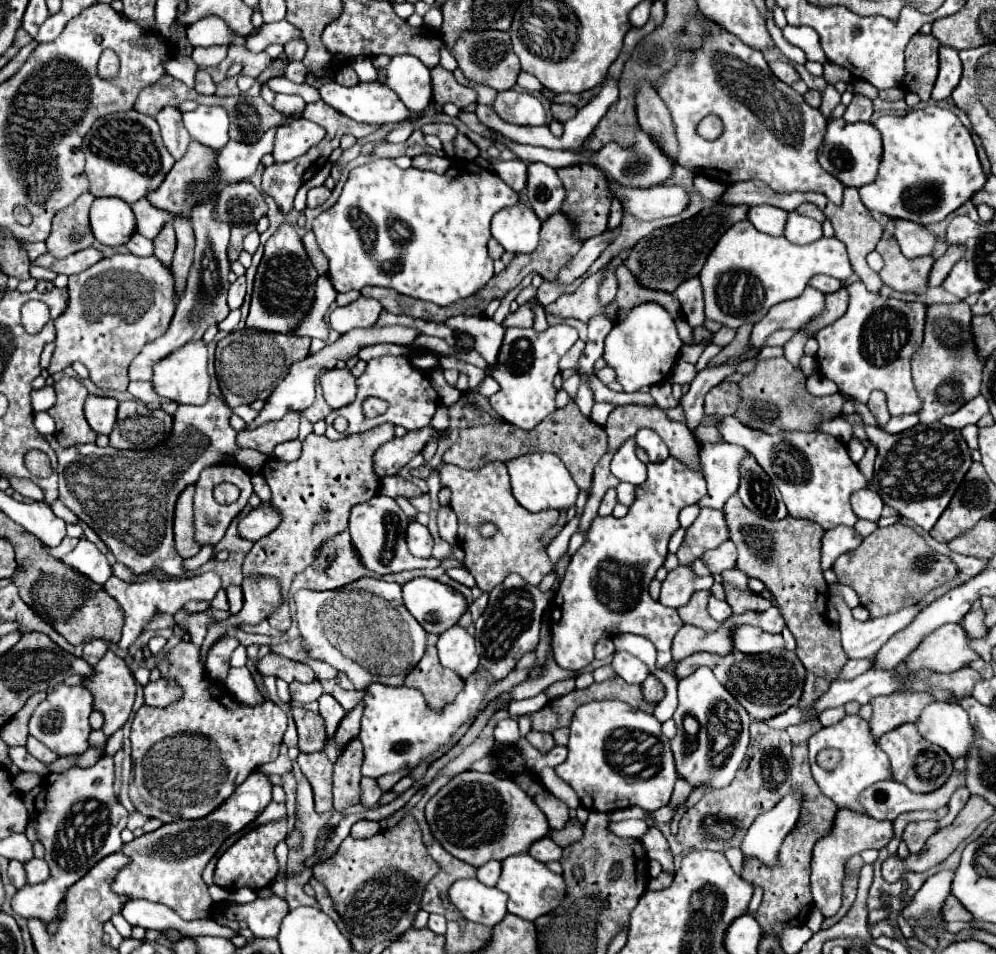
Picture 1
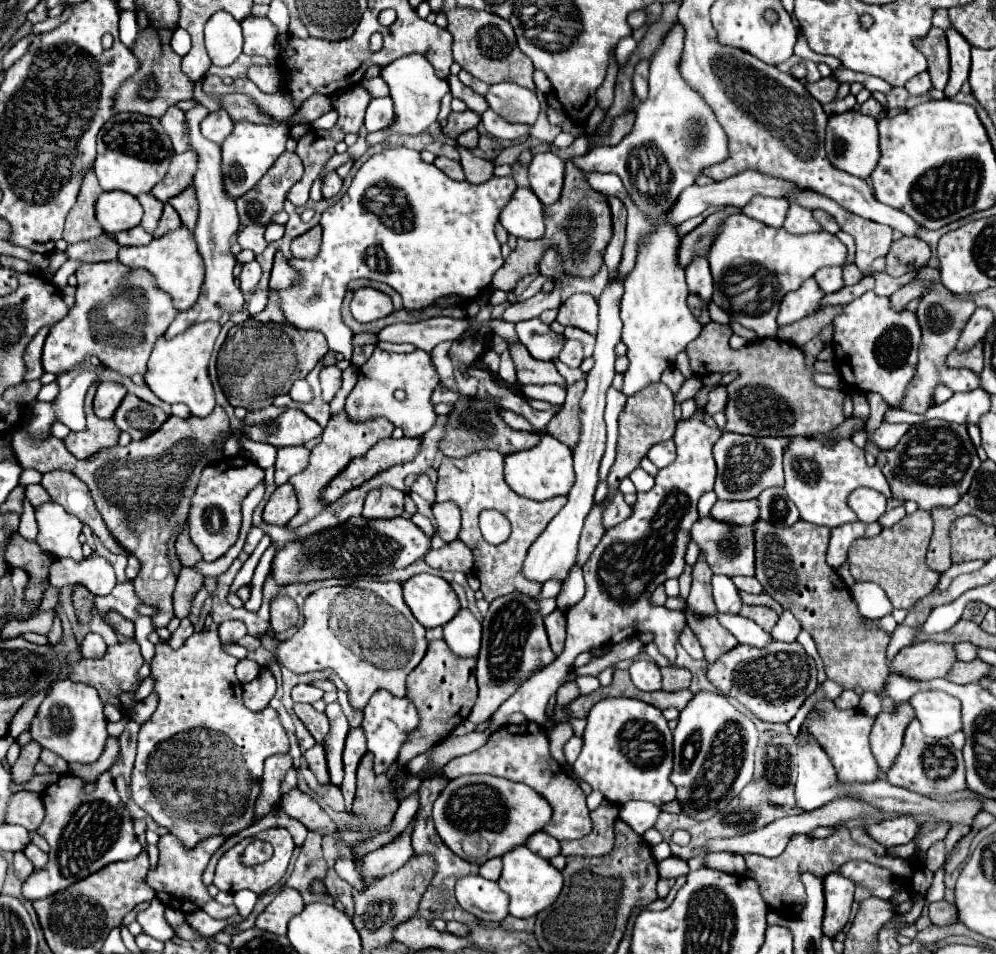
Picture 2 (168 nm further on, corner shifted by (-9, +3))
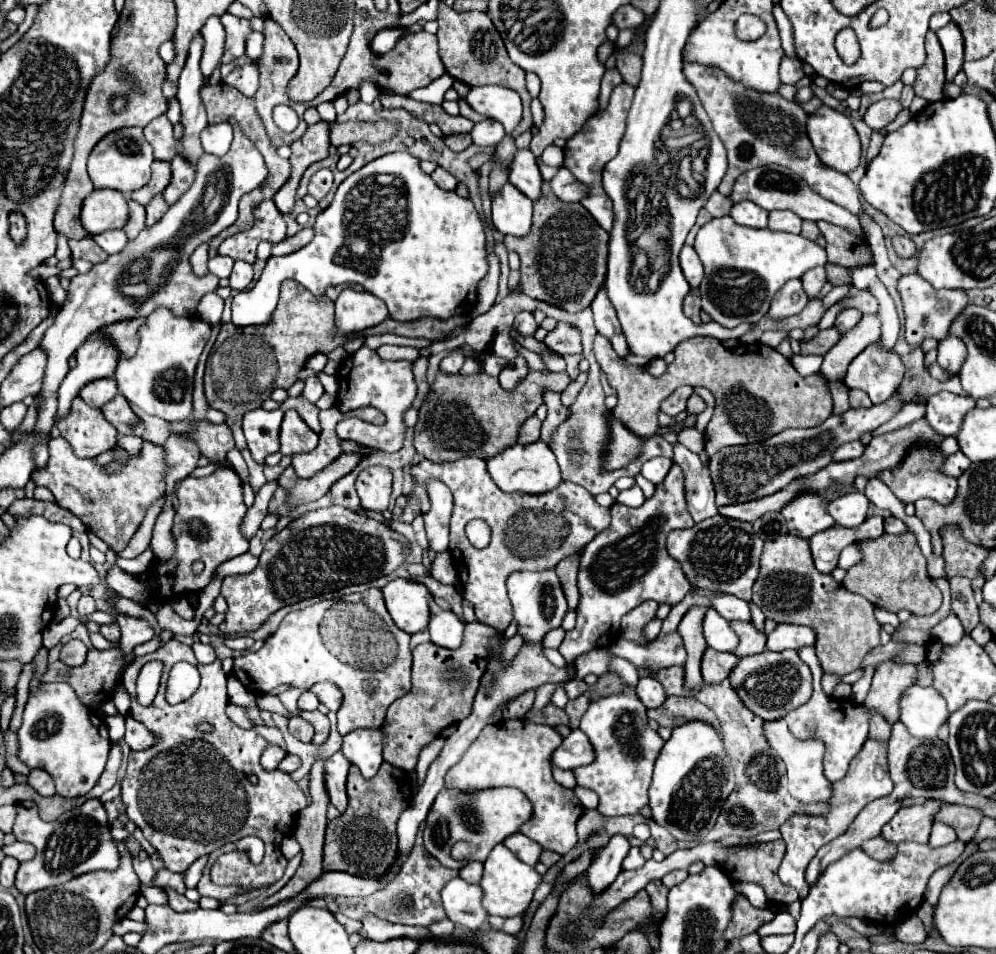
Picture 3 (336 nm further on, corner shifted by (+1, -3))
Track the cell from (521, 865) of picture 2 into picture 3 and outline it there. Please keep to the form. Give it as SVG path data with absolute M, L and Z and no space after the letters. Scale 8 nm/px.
M496 844L484 862L484 876L480 880L482 906L490 916L502 916L502 918L518 916L528 910L540 880L542 876L534 868L514 858L514 854L510 854L510 850L506 850L504 844Z

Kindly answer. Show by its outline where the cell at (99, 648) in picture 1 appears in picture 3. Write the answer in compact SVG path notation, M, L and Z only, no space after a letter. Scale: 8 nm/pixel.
M70 640L62 646L60 650L60 660L66 666L82 666L82 662L86 660L86 646L80 640Z

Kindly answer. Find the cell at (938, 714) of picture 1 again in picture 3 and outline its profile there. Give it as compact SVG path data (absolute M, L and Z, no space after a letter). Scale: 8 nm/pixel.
M910 686L900 698L900 720L916 738L936 738L946 718L946 702L932 686Z

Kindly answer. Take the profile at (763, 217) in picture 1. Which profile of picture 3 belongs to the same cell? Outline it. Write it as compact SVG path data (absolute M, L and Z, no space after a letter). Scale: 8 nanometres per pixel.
M748 200L734 204L730 210L730 216L734 218L734 222L740 222L742 226L750 226L750 228L766 228L768 226L768 212Z

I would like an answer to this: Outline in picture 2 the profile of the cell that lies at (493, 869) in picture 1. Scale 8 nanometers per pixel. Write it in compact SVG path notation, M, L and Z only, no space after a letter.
M492 858L492 860L486 860L482 866L480 866L480 876L488 878L488 880L498 880L502 874L502 858Z

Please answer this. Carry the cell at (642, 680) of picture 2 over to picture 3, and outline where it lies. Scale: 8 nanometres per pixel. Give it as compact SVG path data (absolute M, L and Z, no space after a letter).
M650 676L640 678L636 688L638 688L638 696L640 696L640 700L644 702L646 708L660 708L668 698L662 684L656 682L656 678L650 678Z

